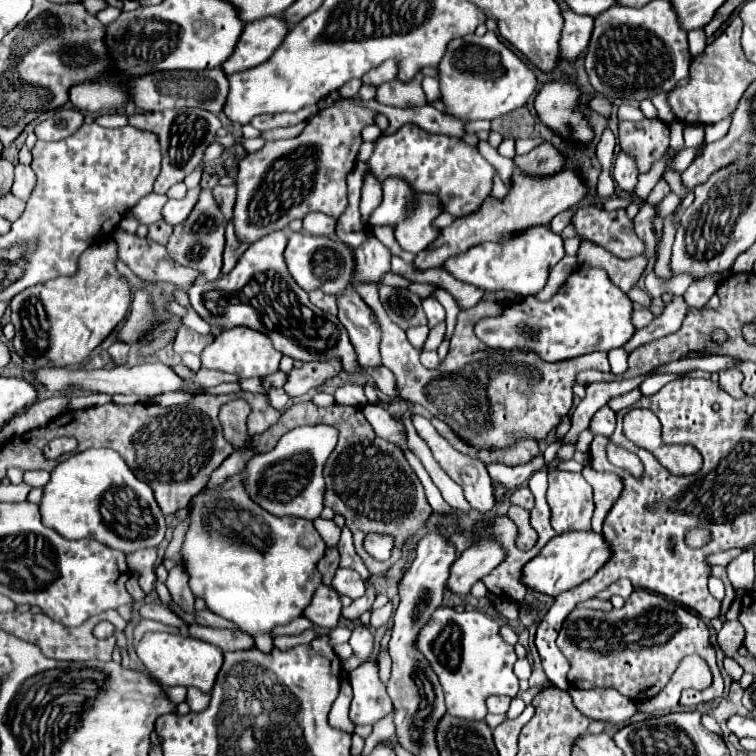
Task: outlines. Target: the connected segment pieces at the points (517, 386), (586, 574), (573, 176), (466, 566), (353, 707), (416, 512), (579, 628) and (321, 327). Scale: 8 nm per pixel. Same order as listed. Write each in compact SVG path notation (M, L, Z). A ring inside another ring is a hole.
M358 284L356 292L362 296L362 300L366 300L366 304L376 312L380 324L382 324L382 364L392 370L392 374L396 376L396 392L402 400L412 402L412 404L420 404L424 406L434 418L446 422L452 432L464 440L466 444L470 444L476 450L508 450L514 444L518 444L520 440L544 440L558 424L564 416L568 416L570 408L572 408L572 384L576 380L576 374L582 370L600 370L600 372L610 372L610 364L608 364L608 356L606 352L592 352L592 356L576 356L574 360L560 360L560 362L546 362L542 360L536 352L532 350L522 350L522 348L514 348L512 352L506 350L496 350L496 348L488 348L486 344L482 344L476 334L474 334L474 326L478 320L488 318L488 316L498 316L504 306L498 302L478 302L474 308L462 310L460 316L462 320L458 320L454 336L452 336L452 344L450 344L450 352L446 356L446 360L440 362L440 366L434 370L426 370L422 368L418 356L420 352L406 340L406 334L400 326L392 324L392 320L386 316L380 300L378 300L378 286L376 284Z
M574 530L574 532L566 532L566 534L558 534L554 536L544 548L542 552L524 568L524 584L528 584L528 588L548 594L548 596L558 596L586 580L590 580L612 556L610 544L604 540L602 534L590 530L590 532L582 532L582 530Z
M574 170L558 172L558 174L550 176L550 180L528 180L528 176L518 176L514 172L508 196L502 202L496 198L490 198L490 200L486 200L486 204L482 204L482 208L478 212L456 218L450 226L440 230L438 240L434 240L426 250L416 254L412 264L416 270L442 268L448 258L462 254L468 248L478 246L482 242L504 242L504 240L518 236L520 232L528 230L528 228L548 226L556 214L578 204L584 198L584 194L586 194L586 186Z
M482 538L480 542L464 550L462 556L452 564L448 590L466 596L472 584L490 574L494 568L498 568L504 558L506 550L494 538Z
M368 660L350 672L350 686L354 692L350 704L350 718L354 724L376 724L390 710L390 696L378 678L378 664Z
M298 402L292 404L286 412L282 412L280 420L270 426L266 432L252 438L256 452L266 452L274 448L280 434L286 432L286 428L296 428L302 424L330 424L338 428L340 440L336 444L334 454L328 458L324 466L324 478L326 478L326 494L324 494L324 506L332 508L336 514L344 516L346 526L350 528L354 536L354 546L364 564L368 566L370 574L386 576L392 564L402 556L402 546L408 538L412 538L428 520L430 506L426 502L424 486L420 484L418 476L412 472L410 464L406 462L400 448L390 444L384 438L378 438L372 430L370 422L364 418L364 414L354 406L340 406L332 404L328 408L320 408L316 404ZM366 532L382 532L392 534L396 540L396 546L392 550L392 558L386 562L374 560L362 546L362 540Z
M634 590L620 610L572 610L562 624L556 644L572 664L568 672L568 682L576 688L612 686L632 700L646 700L656 696L668 684L670 676L684 656L698 654L708 662L714 674L714 682L705 690L684 690L680 705L696 706L702 702L710 702L714 698L720 698L724 692L724 680L716 666L716 652L710 644L708 626L704 624L704 620L688 612L688 608L648 590Z
M272 232L248 246L230 274L220 276L212 282L200 280L198 284L194 284L188 292L192 308L210 326L220 326L224 330L246 326L266 334L276 350L294 360L310 362L340 356L346 372L360 370L346 328L336 316L326 314L310 304L308 294L298 288L298 284L290 276L282 256L286 240L288 238L284 232Z

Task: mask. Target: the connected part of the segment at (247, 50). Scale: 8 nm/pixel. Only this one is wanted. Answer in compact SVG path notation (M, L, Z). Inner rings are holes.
M278 16L248 22L238 48L234 50L234 56L230 56L230 60L226 60L224 64L224 72L232 74L266 62L266 58L270 58L274 50L282 44L288 30L288 22Z

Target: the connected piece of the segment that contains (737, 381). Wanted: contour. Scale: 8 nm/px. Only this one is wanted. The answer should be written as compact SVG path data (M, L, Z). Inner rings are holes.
M725 370L719 372L719 385L727 393L729 393L733 398L742 398L744 392L740 388L742 384L742 372L740 370Z

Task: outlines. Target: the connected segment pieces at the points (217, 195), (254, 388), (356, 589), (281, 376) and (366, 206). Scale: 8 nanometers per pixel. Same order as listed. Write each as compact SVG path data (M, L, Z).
M216 186L212 190L214 200L218 202L222 214L226 216L226 222L232 218L232 208L234 208L234 200L236 200L236 188L234 186Z
M240 378L238 383L240 384L241 389L244 391L267 394L266 390L263 388L261 384L260 378Z
M348 568L336 570L336 576L332 580L332 588L352 600L364 596L364 592L366 592L366 586L364 586L364 580L360 578L360 574L354 570L348 570Z
M278 370L276 374L272 374L272 376L268 376L268 378L262 378L262 384L266 386L266 388L270 388L270 386L284 386L286 384L286 380L288 380L288 374L286 372L282 372L282 370Z
M366 176L364 180L364 188L362 188L362 202L360 202L360 208L362 208L362 216L366 220L366 216L378 206L378 200L382 196L382 184L378 184L378 180L374 180L374 176Z

